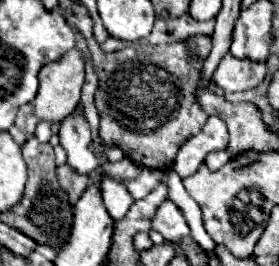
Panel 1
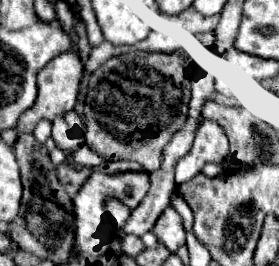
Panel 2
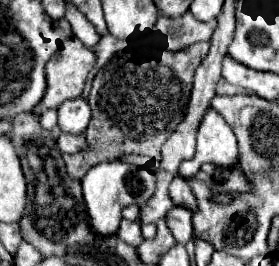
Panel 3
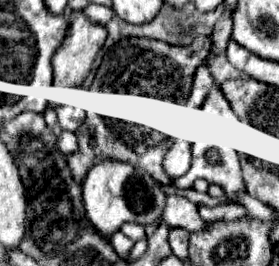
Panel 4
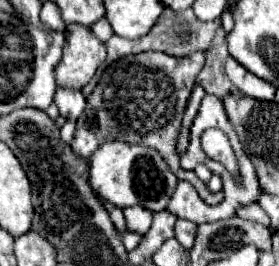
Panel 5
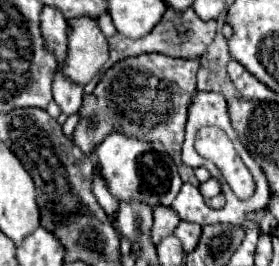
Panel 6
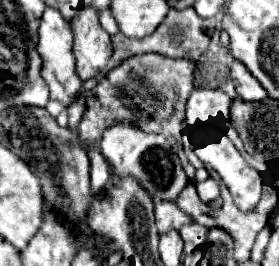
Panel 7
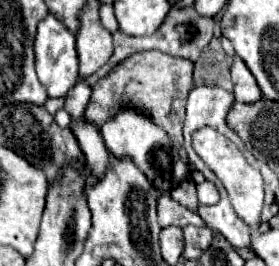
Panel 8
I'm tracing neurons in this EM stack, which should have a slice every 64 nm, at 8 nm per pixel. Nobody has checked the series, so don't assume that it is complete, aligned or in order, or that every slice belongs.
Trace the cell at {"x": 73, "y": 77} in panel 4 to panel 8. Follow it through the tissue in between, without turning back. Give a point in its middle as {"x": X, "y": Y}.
{"x": 94, "y": 44}

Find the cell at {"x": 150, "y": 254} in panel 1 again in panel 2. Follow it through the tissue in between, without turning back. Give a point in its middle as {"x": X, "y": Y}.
{"x": 150, "y": 259}

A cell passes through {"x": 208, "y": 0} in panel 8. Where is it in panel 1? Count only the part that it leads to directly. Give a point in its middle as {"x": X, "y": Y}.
{"x": 207, "y": 3}

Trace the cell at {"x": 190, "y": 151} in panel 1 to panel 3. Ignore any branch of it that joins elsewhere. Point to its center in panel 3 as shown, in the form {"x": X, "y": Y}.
{"x": 217, "y": 144}

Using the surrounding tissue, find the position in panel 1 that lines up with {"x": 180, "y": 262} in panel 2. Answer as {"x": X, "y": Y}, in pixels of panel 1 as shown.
{"x": 185, "y": 255}

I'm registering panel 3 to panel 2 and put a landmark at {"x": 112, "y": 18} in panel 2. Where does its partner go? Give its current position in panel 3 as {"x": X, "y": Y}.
{"x": 116, "y": 13}

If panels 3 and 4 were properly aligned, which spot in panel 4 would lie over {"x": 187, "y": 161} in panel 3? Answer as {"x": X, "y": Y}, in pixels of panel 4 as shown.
{"x": 184, "y": 176}

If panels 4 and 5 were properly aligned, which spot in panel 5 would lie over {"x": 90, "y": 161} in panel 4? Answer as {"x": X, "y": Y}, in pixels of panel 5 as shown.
{"x": 92, "y": 154}

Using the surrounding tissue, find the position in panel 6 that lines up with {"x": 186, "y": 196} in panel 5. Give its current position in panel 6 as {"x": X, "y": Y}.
{"x": 186, "y": 196}

